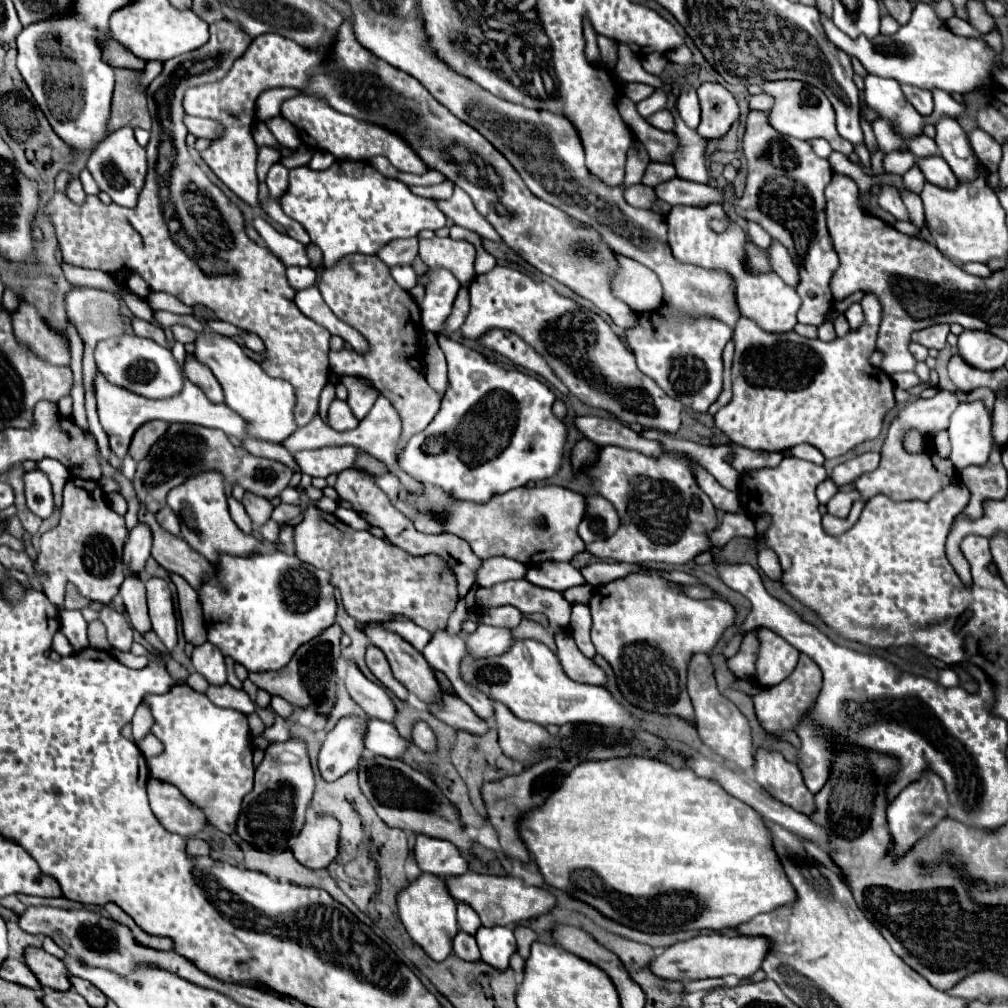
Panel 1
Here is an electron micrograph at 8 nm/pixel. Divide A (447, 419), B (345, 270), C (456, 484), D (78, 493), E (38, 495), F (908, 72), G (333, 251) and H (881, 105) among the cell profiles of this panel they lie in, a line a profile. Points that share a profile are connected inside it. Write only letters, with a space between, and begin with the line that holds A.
A C
B
D
E
F
G
H

